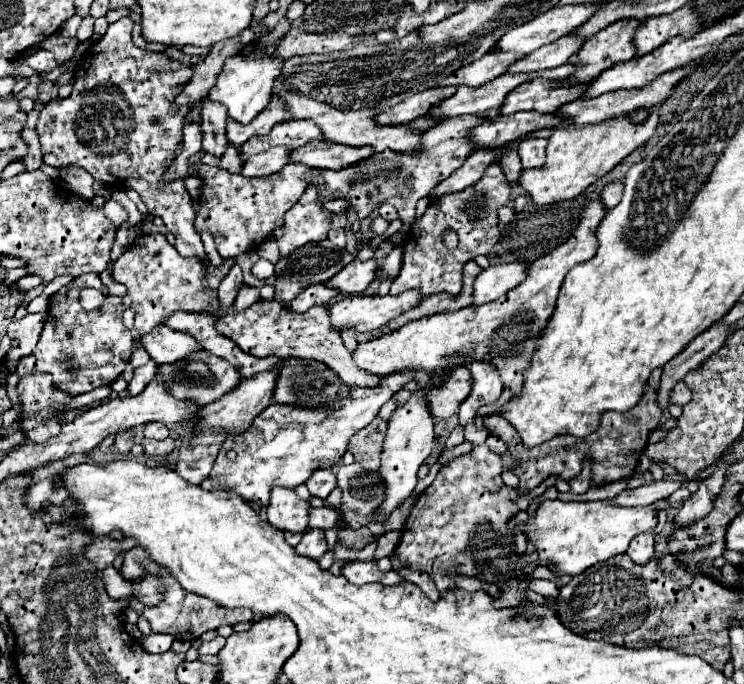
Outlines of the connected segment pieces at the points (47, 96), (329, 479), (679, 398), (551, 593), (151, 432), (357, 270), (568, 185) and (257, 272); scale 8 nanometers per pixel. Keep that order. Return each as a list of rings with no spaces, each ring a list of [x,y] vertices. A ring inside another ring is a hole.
[[[44,80],[44,82],[40,82],[38,84],[38,100],[42,100],[42,102],[50,102],[50,100],[54,100],[56,96],[58,96],[58,86],[56,86],[56,82],[50,82],[50,80]]]
[[[316,470],[308,482],[306,482],[308,490],[312,496],[318,496],[318,498],[326,498],[334,488],[336,488],[336,476],[330,472],[330,470]]]
[[[678,382],[678,384],[672,388],[672,392],[670,392],[670,404],[680,404],[680,406],[684,406],[684,404],[688,404],[690,400],[692,400],[692,392],[686,388],[684,382]]]
[[[530,580],[530,590],[542,594],[544,598],[556,598],[558,596],[558,586],[550,580]]]
[[[146,424],[146,428],[144,428],[146,438],[164,440],[164,438],[168,438],[168,434],[170,434],[170,430],[164,424]]]
[[[374,258],[360,262],[360,260],[352,260],[346,268],[342,268],[342,272],[338,272],[338,276],[330,278],[328,284],[330,288],[338,288],[342,294],[350,296],[350,294],[362,294],[368,284],[374,280],[378,272],[378,264]]]
[[[658,108],[652,110],[644,124],[630,124],[628,118],[612,118],[600,124],[586,124],[582,128],[560,130],[556,128],[548,138],[546,162],[542,168],[524,168],[518,176],[518,186],[530,196],[536,206],[548,206],[562,200],[576,198],[598,178],[608,174],[628,154],[642,146],[658,126]]]
[[[260,258],[260,260],[258,260],[254,266],[252,266],[252,274],[254,274],[256,278],[266,280],[266,278],[270,278],[270,276],[274,274],[274,266],[272,266],[268,260]]]

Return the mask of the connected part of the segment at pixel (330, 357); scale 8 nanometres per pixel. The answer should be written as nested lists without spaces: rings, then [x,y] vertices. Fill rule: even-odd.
[[[254,302],[246,310],[236,310],[230,306],[216,322],[216,330],[234,340],[246,354],[266,358],[266,356],[278,356],[278,358],[310,358],[326,364],[328,368],[334,368],[334,372],[340,376],[340,380],[346,386],[366,386],[376,384],[380,376],[374,376],[370,372],[362,372],[360,368],[354,368],[352,354],[342,344],[340,332],[330,322],[330,310],[326,306],[314,306],[304,314],[292,312],[288,306],[278,302]]]

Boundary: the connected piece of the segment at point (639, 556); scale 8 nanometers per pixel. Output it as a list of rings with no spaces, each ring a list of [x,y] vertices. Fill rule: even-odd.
[[[644,532],[642,536],[636,536],[630,542],[630,548],[626,552],[634,564],[648,564],[654,558],[654,534]]]

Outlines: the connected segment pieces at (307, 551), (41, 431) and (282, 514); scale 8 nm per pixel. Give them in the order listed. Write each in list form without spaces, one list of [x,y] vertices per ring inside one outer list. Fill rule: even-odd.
[[[306,530],[300,544],[294,548],[298,556],[306,556],[312,560],[318,560],[326,550],[326,538],[324,538],[324,530]]]
[[[46,374],[22,376],[20,382],[18,382],[18,396],[22,400],[22,424],[20,426],[26,430],[26,440],[28,442],[46,442],[48,438],[52,438],[60,432],[58,414],[64,412],[62,408],[72,398],[64,392],[58,392],[58,388],[54,388],[52,376],[46,376]]]
[[[274,488],[268,504],[268,522],[278,530],[304,532],[308,528],[310,504],[290,488]]]

